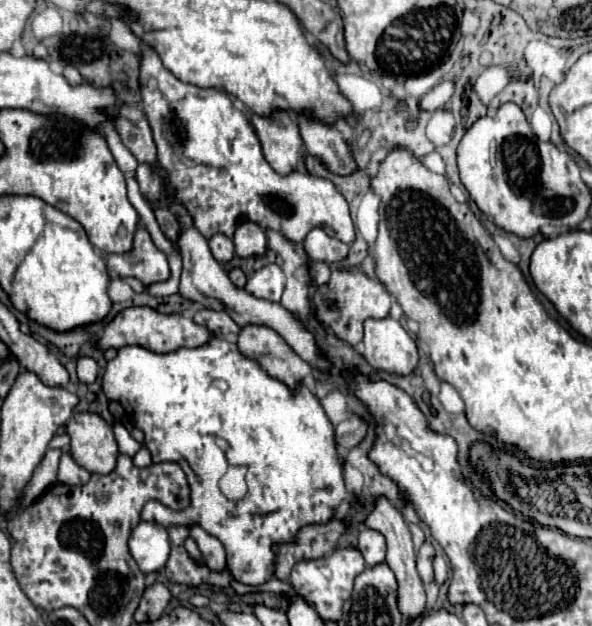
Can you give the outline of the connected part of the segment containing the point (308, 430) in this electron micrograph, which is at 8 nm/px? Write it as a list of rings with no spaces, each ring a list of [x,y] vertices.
[[[212,335],[204,345],[188,349],[182,347],[170,353],[154,353],[140,345],[126,345],[118,349],[118,355],[108,361],[102,377],[104,393],[110,401],[118,401],[132,423],[144,431],[144,443],[152,453],[152,463],[164,463],[166,453],[174,451],[180,455],[180,441],[184,441],[184,431],[190,427],[198,433],[218,433],[220,439],[228,443],[226,459],[230,465],[246,465],[246,485],[248,493],[240,501],[210,499],[210,493],[198,489],[200,493],[190,493],[190,507],[174,511],[168,507],[144,507],[142,519],[156,521],[164,527],[170,525],[192,525],[198,523],[208,535],[220,539],[226,549],[226,561],[232,577],[240,583],[260,585],[272,579],[274,571],[274,543],[290,543],[300,527],[308,523],[328,523],[338,505],[346,501],[356,501],[354,495],[346,491],[342,467],[338,463],[334,427],[326,417],[316,395],[310,393],[302,383],[290,389],[278,379],[272,379],[260,365],[244,355],[240,355],[236,343]]]

